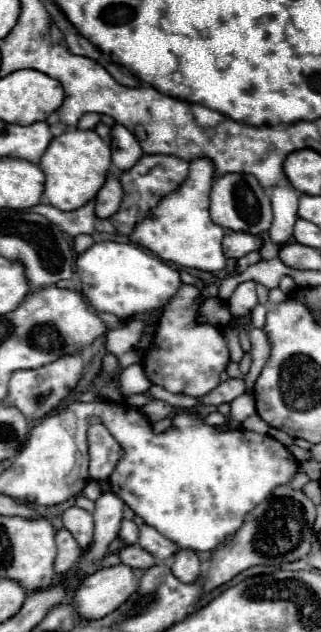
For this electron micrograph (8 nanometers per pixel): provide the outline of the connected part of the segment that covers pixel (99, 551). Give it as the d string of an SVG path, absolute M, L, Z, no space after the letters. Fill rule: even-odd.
M107 491L103 493L97 501L93 519L95 519L95 539L89 547L87 553L83 553L83 561L81 561L81 571L85 575L93 573L97 569L97 561L105 557L109 543L117 537L119 533L119 523L121 523L121 509L123 509L123 501L119 497L115 497L115 493Z

